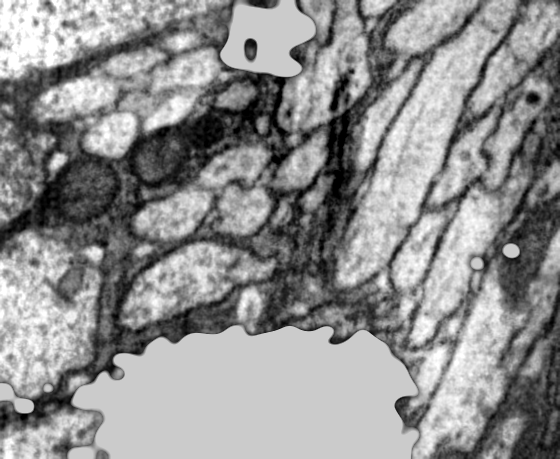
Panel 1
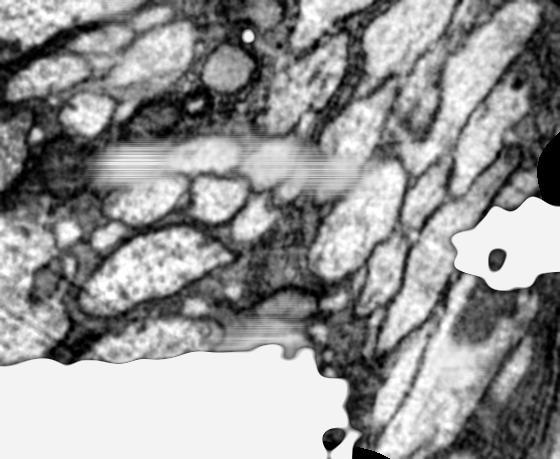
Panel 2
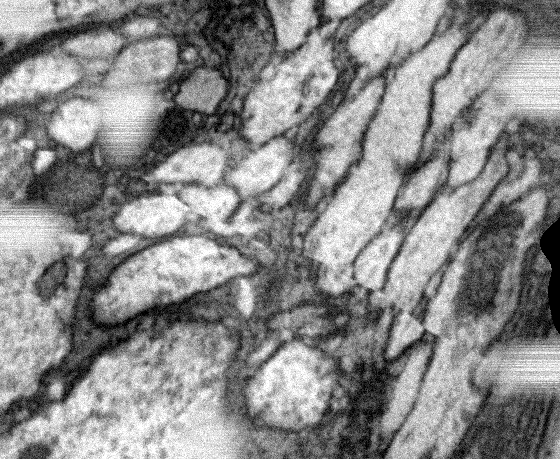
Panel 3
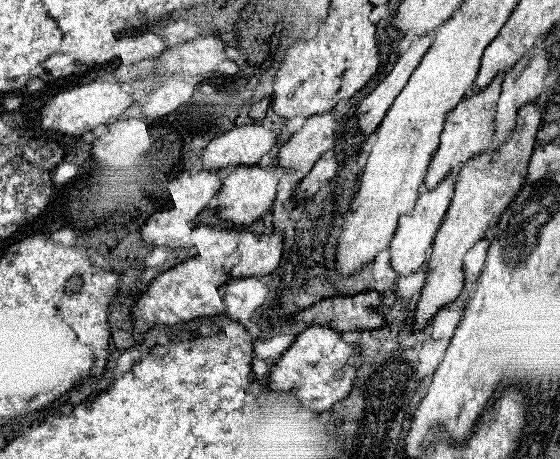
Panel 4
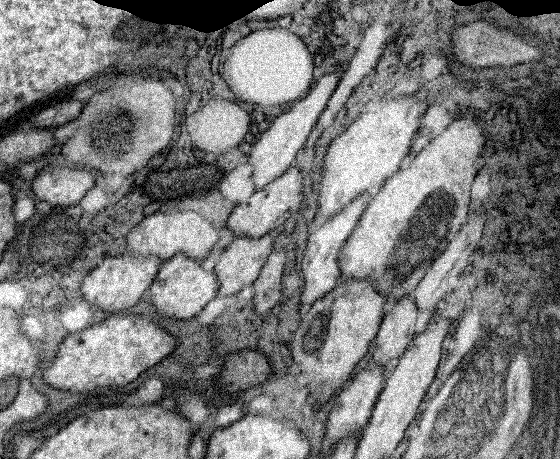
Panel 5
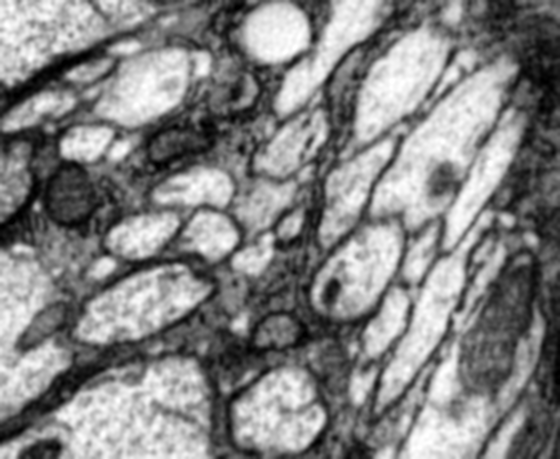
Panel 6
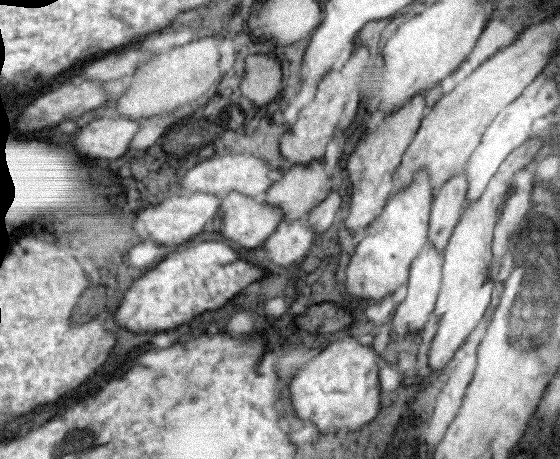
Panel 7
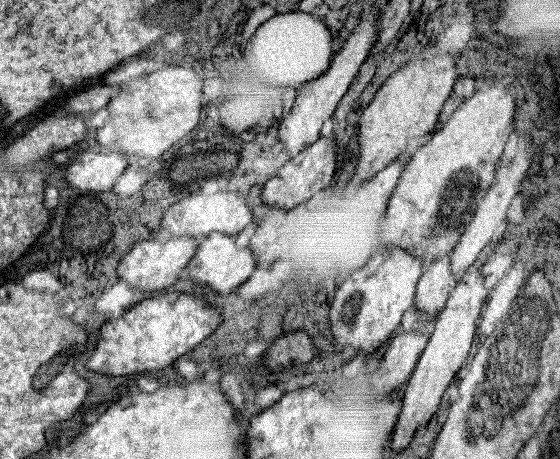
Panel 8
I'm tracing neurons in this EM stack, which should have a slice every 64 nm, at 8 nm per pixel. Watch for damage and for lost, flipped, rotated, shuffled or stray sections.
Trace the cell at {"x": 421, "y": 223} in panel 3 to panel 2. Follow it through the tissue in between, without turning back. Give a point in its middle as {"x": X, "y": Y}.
{"x": 440, "y": 252}

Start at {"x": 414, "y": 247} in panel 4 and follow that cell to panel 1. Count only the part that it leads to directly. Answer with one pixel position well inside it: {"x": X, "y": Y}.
{"x": 412, "y": 262}

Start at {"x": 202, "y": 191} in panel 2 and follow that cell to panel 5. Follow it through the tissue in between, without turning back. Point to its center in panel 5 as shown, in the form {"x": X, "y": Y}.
{"x": 182, "y": 289}

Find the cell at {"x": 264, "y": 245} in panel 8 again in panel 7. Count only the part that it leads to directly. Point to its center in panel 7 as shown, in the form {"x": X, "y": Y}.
{"x": 304, "y": 188}

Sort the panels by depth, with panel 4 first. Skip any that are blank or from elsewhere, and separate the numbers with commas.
4, 1, 3, 2, 7, 6, 8, 5

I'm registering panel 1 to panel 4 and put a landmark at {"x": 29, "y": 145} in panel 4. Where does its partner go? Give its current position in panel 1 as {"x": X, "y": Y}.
{"x": 26, "y": 131}

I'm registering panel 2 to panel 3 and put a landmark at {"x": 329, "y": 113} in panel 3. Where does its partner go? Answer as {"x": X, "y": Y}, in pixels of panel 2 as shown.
{"x": 345, "y": 99}

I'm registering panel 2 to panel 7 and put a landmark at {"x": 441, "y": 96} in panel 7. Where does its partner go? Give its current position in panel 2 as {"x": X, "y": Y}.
{"x": 410, "y": 95}

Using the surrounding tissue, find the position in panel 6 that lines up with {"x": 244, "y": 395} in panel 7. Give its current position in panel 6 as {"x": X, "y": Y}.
{"x": 187, "y": 416}

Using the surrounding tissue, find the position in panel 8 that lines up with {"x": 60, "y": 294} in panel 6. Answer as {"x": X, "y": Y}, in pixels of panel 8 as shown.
{"x": 84, "y": 320}

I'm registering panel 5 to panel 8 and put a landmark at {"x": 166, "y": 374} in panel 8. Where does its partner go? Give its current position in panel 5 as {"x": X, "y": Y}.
{"x": 133, "y": 388}

